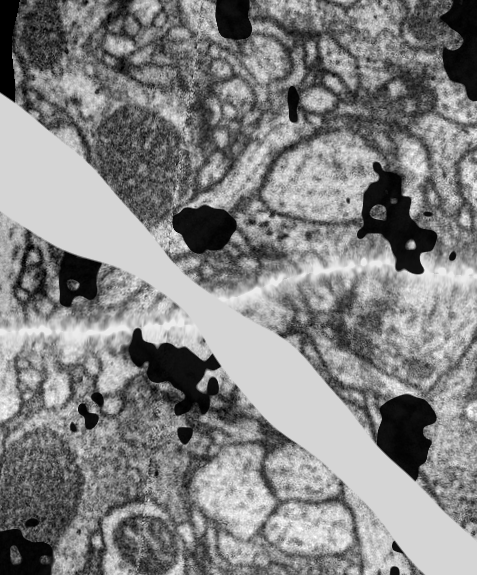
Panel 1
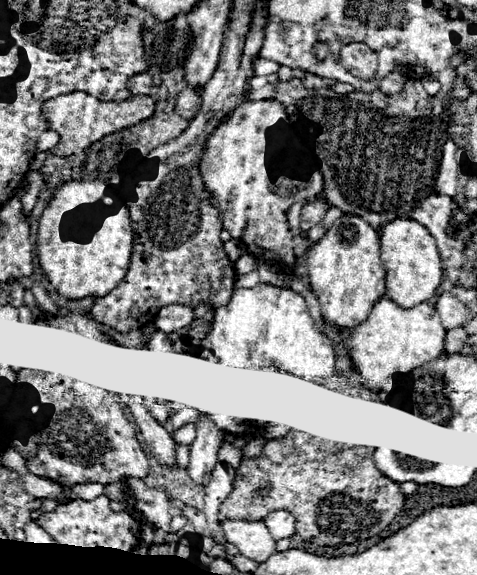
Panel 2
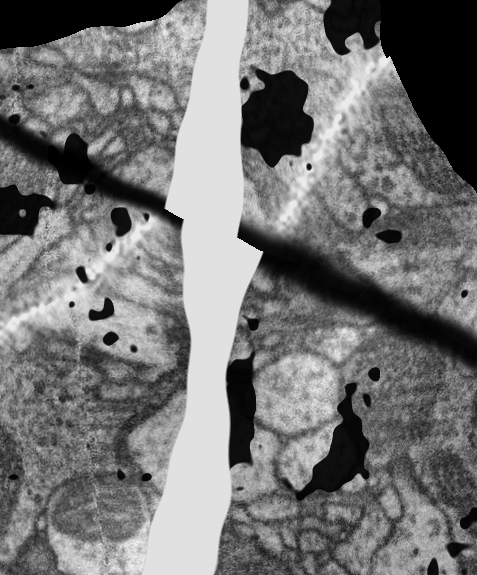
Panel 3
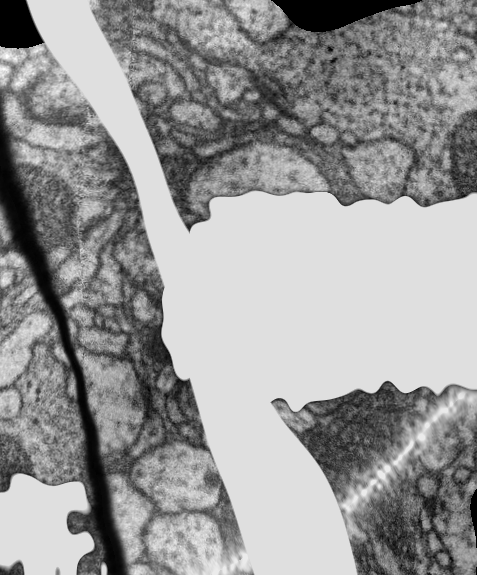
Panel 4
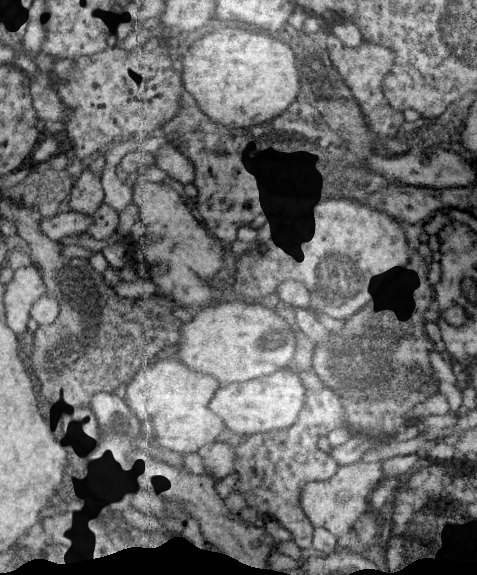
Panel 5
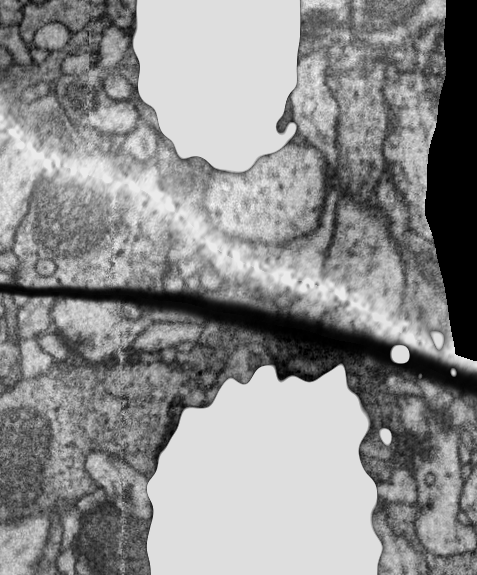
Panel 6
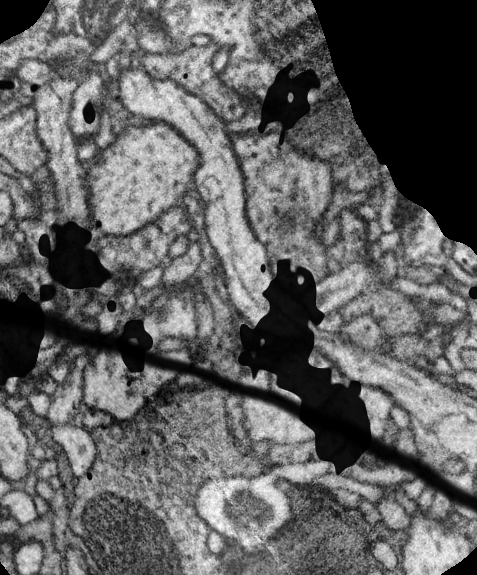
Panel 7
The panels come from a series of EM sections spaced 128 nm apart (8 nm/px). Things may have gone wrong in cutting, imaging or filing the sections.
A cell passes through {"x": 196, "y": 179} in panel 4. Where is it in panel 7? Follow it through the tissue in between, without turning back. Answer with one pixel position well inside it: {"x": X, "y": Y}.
{"x": 146, "y": 172}

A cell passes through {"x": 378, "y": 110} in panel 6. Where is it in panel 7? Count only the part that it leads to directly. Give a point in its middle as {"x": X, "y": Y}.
{"x": 192, "y": 69}

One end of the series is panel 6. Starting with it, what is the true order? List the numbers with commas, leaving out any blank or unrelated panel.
6, 7, 1, 3, 4, 2, 5

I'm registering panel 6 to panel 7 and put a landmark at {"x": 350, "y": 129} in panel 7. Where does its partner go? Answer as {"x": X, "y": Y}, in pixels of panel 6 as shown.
{"x": 436, "y": 287}

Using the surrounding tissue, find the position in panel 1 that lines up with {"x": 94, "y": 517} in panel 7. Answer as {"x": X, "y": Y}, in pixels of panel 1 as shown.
{"x": 31, "y": 442}

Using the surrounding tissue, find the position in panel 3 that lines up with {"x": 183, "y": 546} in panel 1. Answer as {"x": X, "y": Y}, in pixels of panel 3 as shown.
{"x": 147, "y": 499}

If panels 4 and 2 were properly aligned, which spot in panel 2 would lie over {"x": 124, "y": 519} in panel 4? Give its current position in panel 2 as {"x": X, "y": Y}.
{"x": 387, "y": 312}

